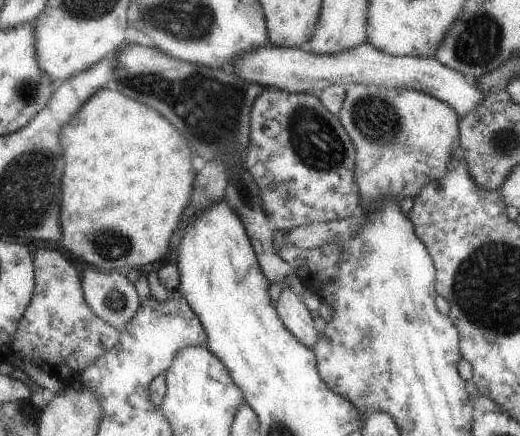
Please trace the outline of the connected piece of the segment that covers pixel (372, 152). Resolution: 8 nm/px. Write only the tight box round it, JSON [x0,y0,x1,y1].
[337,83,461,209]

